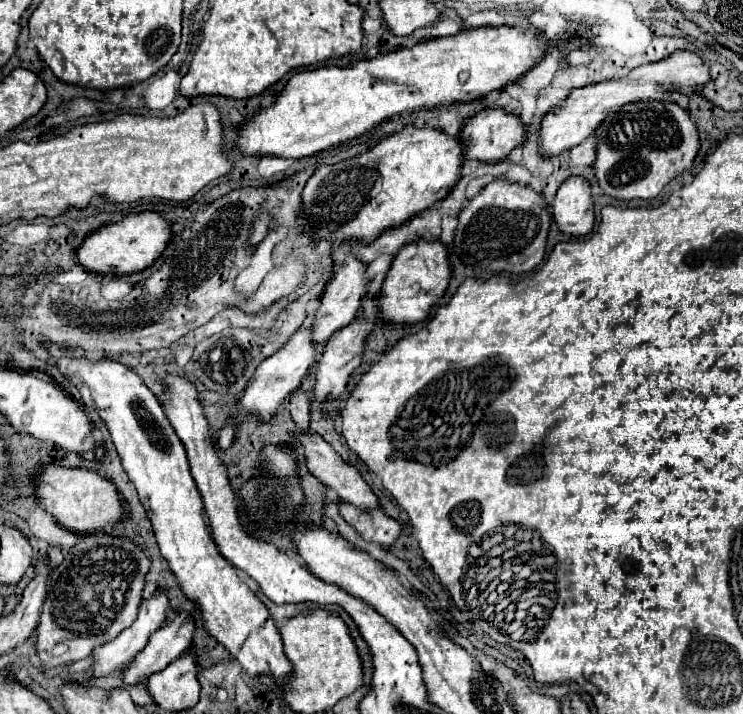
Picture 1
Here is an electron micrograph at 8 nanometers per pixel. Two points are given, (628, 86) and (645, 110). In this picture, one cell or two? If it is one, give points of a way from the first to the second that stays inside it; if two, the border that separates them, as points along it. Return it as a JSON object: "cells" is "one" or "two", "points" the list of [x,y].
{"cells":"two","points":[[592,135],[594,130],[605,120],[605,117],[616,113],[620,108],[623,108],[623,105],[635,101],[663,99]]}

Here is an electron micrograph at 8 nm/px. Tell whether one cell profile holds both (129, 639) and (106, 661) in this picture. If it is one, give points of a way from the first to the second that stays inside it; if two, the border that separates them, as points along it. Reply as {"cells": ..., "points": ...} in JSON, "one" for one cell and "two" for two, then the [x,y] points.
{"cells":"one","points":[[116,650]]}

